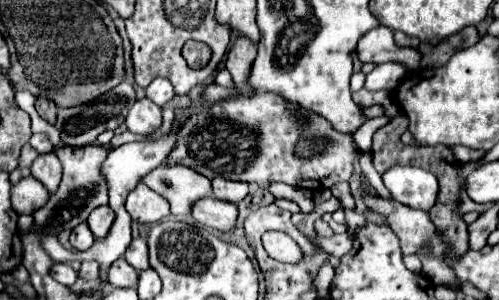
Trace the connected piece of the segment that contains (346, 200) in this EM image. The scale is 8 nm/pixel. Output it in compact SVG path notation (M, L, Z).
M340 182L332 186L331 192L333 196L338 198L343 208L353 208L355 206L355 198L351 194L349 182Z

